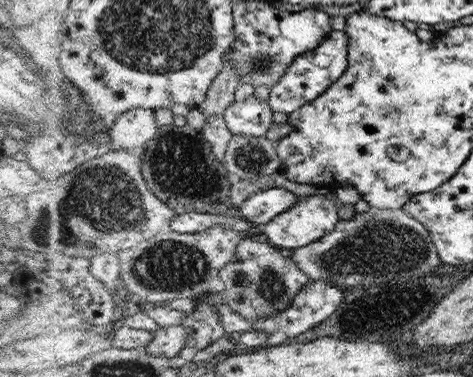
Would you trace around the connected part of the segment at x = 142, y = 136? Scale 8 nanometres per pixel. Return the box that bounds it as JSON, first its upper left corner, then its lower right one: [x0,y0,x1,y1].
[109,107,160,151]

